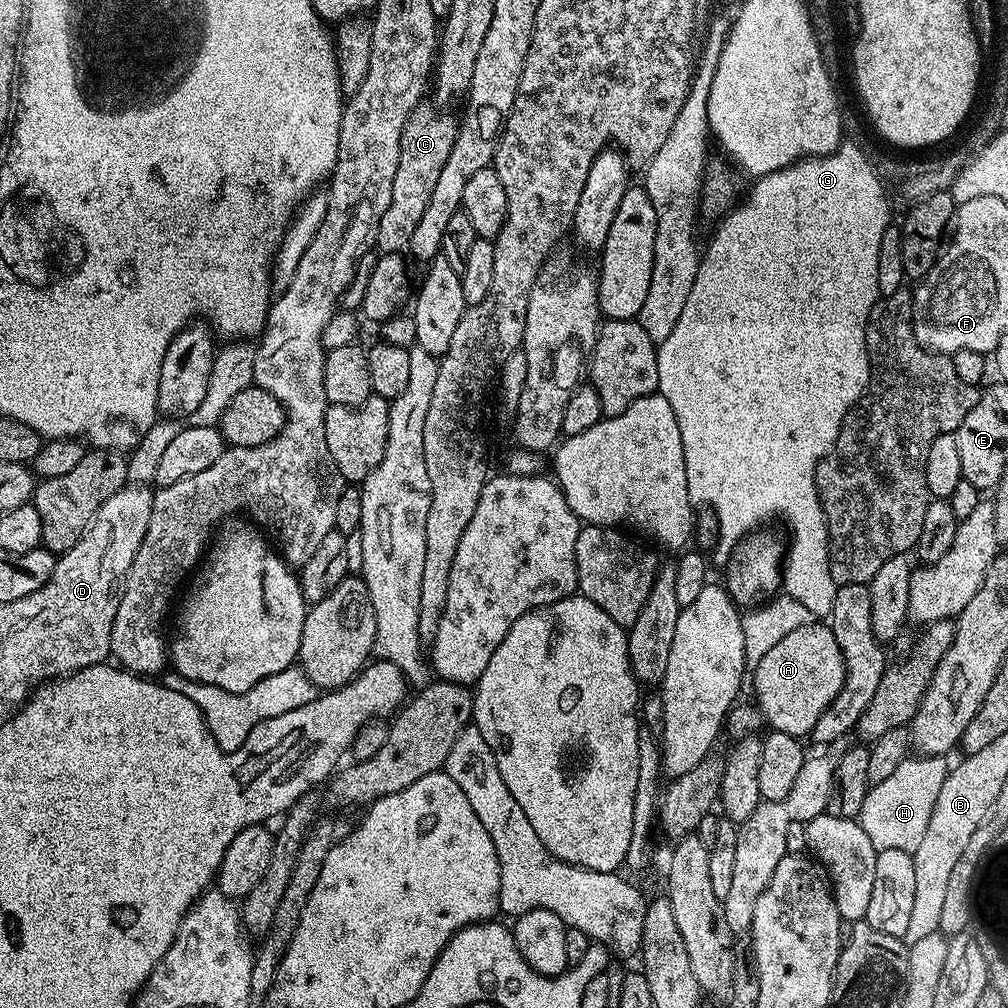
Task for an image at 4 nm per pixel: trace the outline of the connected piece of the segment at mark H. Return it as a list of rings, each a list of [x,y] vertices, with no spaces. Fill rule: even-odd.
[[[909,755],[890,778],[869,787],[858,821],[877,852],[906,850],[913,853],[918,850],[926,834],[926,825],[930,823],[930,814],[934,814],[934,802],[938,802],[942,782],[948,777],[950,764],[946,761],[944,756]]]

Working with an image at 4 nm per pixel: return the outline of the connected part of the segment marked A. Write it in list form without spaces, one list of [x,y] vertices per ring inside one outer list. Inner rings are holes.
[[[813,622],[802,626],[799,630],[782,638],[770,651],[758,662],[755,672],[751,673],[750,684],[756,691],[754,703],[763,714],[767,727],[774,732],[790,734],[797,738],[807,737],[814,730],[818,718],[838,698],[838,690],[842,690],[844,681],[844,659],[842,650],[838,646],[838,638],[834,638],[832,625],[828,622]]]

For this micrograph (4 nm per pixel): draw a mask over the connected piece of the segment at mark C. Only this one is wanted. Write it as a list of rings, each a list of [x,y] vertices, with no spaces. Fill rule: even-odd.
[[[428,102],[419,104],[410,114],[402,130],[402,150],[398,170],[394,173],[394,190],[390,190],[390,206],[386,206],[386,214],[382,214],[378,222],[376,248],[381,253],[403,253],[407,249],[426,206],[430,206],[430,197],[438,177],[442,175],[442,166],[446,166],[446,158],[450,158],[457,127],[455,115],[452,117],[448,110],[441,110]]]

